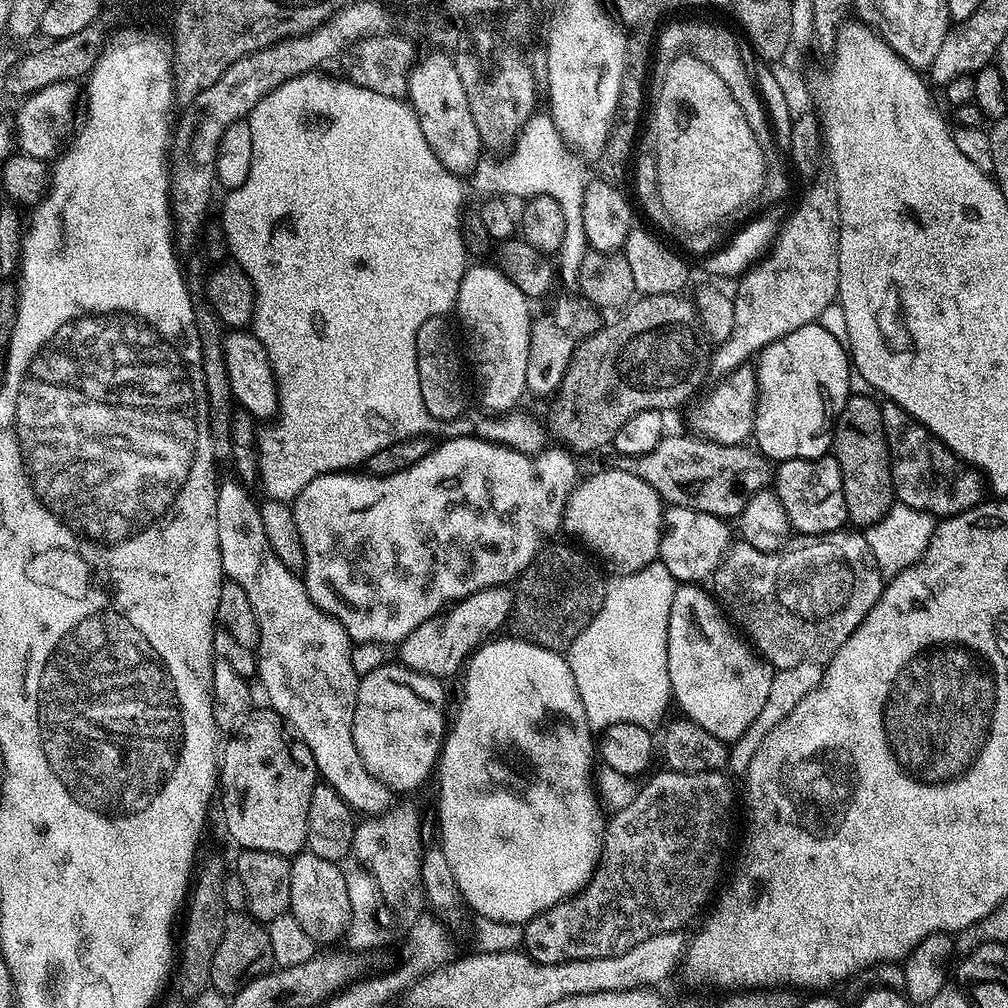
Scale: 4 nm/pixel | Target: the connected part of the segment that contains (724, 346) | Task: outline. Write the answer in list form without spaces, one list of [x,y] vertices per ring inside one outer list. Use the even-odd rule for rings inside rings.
[[[831,183],[816,184],[801,198],[788,220],[786,216],[781,223],[766,255],[739,277],[737,284],[740,285],[732,296],[734,334],[711,349],[713,377],[729,376],[763,352],[770,342],[802,326],[817,323],[826,306],[837,303],[839,241],[840,207],[835,187]]]

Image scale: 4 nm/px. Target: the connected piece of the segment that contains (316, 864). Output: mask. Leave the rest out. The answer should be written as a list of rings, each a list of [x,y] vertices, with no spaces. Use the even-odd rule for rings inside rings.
[[[301,850],[291,857],[290,911],[317,945],[332,944],[348,931],[350,894],[346,890],[344,869],[335,860],[318,858],[318,854]]]

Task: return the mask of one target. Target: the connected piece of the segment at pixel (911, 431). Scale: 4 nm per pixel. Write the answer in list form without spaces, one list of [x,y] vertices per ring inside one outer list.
[[[884,400],[880,413],[892,463],[892,490],[899,503],[929,512],[933,518],[957,516],[981,503],[980,495],[986,492],[986,486],[975,468],[959,460],[937,436],[893,400]]]

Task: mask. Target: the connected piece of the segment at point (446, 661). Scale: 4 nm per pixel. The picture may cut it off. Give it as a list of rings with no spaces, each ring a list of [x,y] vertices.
[[[508,586],[487,588],[470,594],[465,600],[458,600],[443,614],[422,622],[405,640],[398,645],[399,663],[427,676],[445,678],[463,669],[467,659],[481,643],[495,637],[504,623],[513,619],[516,598]]]

